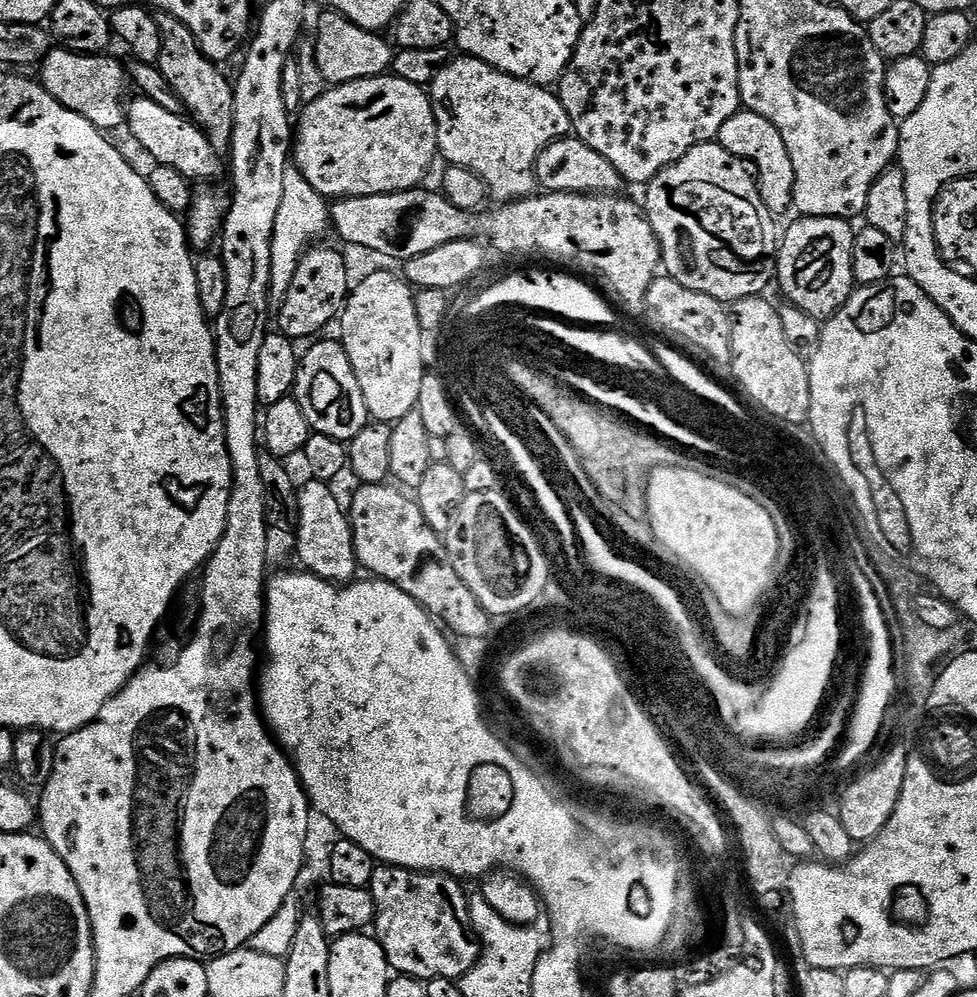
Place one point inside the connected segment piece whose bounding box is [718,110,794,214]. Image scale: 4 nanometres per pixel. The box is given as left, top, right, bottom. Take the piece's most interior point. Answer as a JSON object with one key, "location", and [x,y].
{"location":[748,136]}

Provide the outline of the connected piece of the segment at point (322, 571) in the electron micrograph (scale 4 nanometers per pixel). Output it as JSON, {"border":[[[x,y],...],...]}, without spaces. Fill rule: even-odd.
{"border":[[[305,479],[303,485],[299,485],[297,494],[298,518],[294,531],[296,538],[296,556],[300,559],[299,567],[305,572],[313,572],[318,578],[329,580],[332,584],[345,585],[355,581],[358,576],[356,562],[356,547],[354,546],[354,534],[352,533],[352,521],[349,513],[340,505],[338,497],[332,493],[333,485],[323,480]]]}

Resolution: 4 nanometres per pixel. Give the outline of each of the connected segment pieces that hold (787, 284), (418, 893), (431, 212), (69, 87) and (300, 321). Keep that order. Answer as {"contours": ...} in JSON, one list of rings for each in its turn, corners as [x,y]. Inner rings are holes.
{"contours":[[[[800,216],[789,226],[783,229],[782,239],[778,244],[776,258],[776,280],[784,291],[783,299],[789,304],[798,306],[800,310],[806,310],[810,318],[827,322],[848,299],[852,297],[857,287],[854,278],[854,238],[856,232],[853,225],[847,220],[830,218],[829,216]]],[[[401,871],[400,885],[395,888],[380,874],[373,875],[371,889],[376,897],[375,927],[388,928],[388,937],[383,937],[384,951],[389,957],[396,958],[404,952],[405,932],[418,943],[424,944],[428,956],[436,955],[434,976],[438,979],[459,981],[479,960],[479,940],[468,948],[468,931],[472,929],[468,913],[469,897],[459,879],[455,876],[440,874],[433,879],[431,875],[418,872]]],[[[413,188],[410,191],[391,192],[390,195],[347,196],[337,199],[330,208],[330,222],[333,229],[346,242],[372,250],[386,258],[405,262],[438,246],[452,241],[467,239],[470,235],[471,215],[458,210],[443,193],[430,188]]],[[[65,46],[53,47],[52,53],[39,65],[39,83],[63,108],[82,114],[95,128],[123,129],[126,124],[126,101],[129,99],[130,77],[123,63],[119,64],[111,54],[88,55],[72,52]]],[[[312,246],[296,261],[294,274],[287,281],[288,293],[280,304],[279,331],[292,339],[301,342],[307,336],[316,338],[328,323],[339,317],[350,291],[348,284],[348,264],[336,248]]]]}

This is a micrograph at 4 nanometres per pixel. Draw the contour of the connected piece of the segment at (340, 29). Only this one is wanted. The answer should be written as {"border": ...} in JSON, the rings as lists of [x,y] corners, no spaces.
{"border":[[[321,11],[320,21],[316,24],[314,39],[318,54],[318,67],[329,85],[349,84],[355,80],[365,80],[371,76],[382,76],[389,71],[392,64],[394,48],[388,44],[379,32],[362,30],[354,22],[350,22],[341,12]]]}

